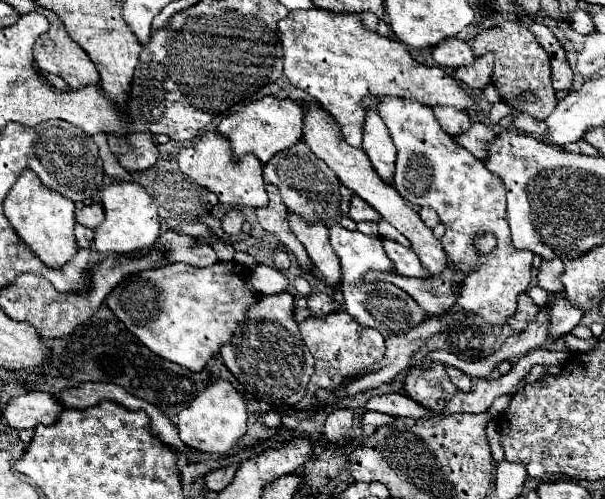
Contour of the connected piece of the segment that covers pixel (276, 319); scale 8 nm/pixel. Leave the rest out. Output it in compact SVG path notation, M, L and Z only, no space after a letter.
M287 291L263 295L247 309L245 321L237 325L231 341L219 351L227 369L237 377L245 391L275 407L297 405L305 397L315 367L315 359L293 321L293 299L295 297Z

